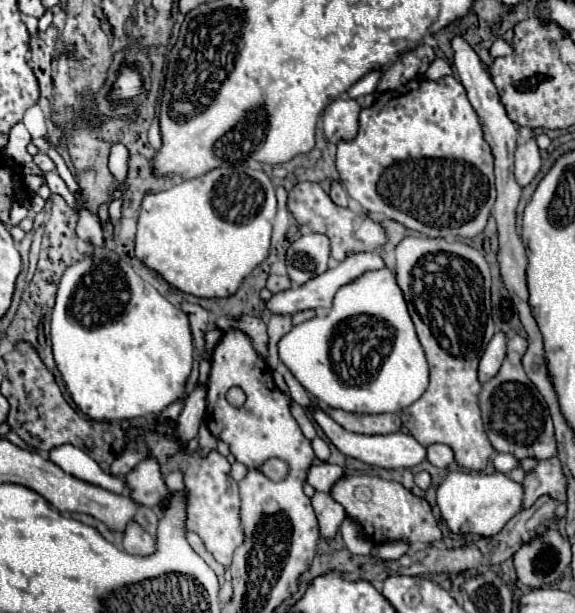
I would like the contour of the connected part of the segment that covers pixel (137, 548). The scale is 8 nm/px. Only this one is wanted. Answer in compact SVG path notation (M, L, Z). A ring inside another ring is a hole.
M130 522L124 532L124 550L134 556L150 556L152 552L156 552L156 542L138 524Z

